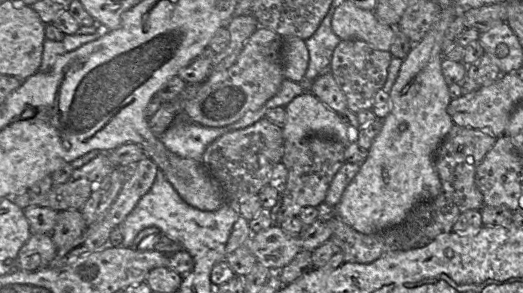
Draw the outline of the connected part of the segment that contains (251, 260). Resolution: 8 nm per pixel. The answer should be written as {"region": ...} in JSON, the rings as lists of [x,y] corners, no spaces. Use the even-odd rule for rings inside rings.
{"region":[[[240,215],[228,239],[225,260],[241,277],[247,275],[257,263],[255,255],[248,248],[251,237],[249,221]]]}

